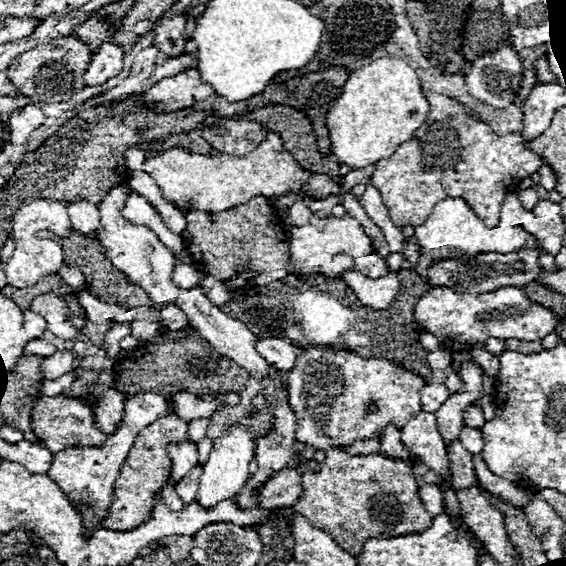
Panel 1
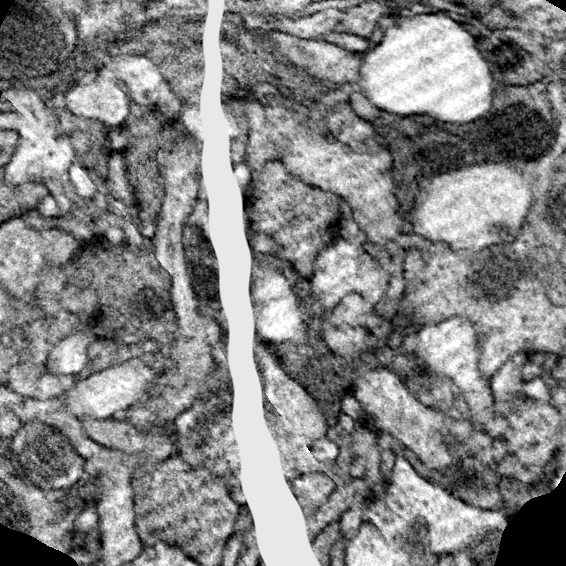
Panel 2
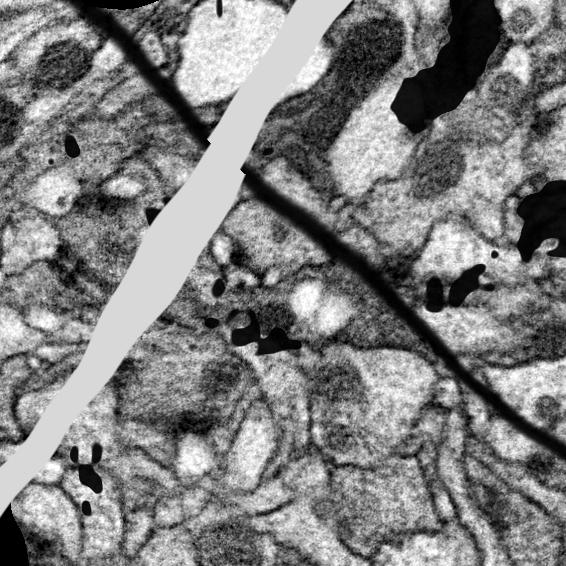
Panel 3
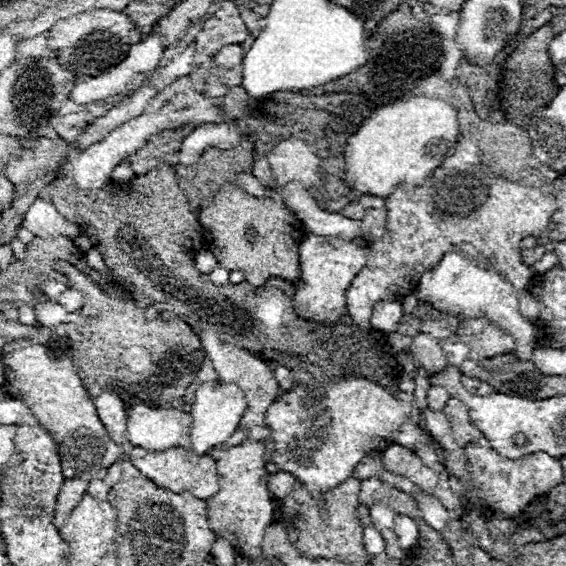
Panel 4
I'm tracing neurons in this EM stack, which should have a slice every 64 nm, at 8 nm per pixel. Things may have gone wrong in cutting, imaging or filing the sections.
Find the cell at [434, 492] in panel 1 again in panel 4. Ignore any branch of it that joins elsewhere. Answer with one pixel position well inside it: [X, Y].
[373, 543]

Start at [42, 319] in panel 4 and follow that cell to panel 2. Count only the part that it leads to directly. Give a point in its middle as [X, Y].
[56, 191]

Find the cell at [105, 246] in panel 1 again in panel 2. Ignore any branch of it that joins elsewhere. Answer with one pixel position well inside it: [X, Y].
[171, 394]

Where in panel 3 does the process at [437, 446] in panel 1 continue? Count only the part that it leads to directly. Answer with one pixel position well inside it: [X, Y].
[429, 428]

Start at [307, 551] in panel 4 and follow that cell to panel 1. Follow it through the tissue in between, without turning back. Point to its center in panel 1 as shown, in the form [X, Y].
[354, 498]

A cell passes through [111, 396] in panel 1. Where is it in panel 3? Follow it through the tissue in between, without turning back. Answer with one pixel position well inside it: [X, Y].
[138, 435]

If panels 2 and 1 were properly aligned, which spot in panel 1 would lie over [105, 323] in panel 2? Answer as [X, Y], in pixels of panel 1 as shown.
[183, 410]

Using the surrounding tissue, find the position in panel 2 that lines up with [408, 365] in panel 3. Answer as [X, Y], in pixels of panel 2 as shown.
[309, 412]

